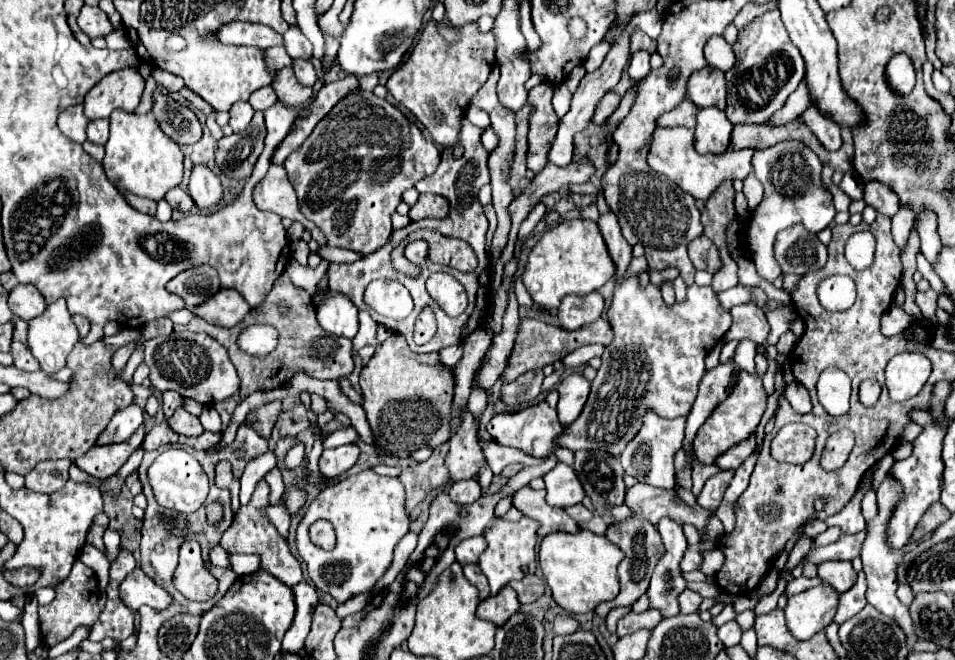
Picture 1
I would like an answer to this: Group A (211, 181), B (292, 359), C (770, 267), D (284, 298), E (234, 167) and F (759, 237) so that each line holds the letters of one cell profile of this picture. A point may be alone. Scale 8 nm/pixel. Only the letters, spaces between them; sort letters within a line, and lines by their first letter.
A
B D
C F
E

